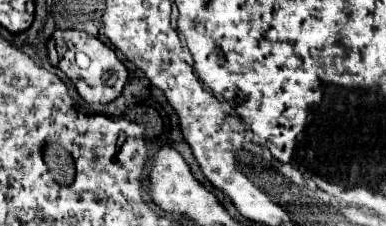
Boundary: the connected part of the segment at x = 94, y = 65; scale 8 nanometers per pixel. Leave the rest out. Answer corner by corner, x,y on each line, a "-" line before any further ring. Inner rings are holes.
57,29
53,33
53,39
55,39
55,45
57,45
57,53
59,53
59,65
57,67
75,83
79,95
87,103
111,103
121,95
121,91
123,91
125,83
127,83
127,69
125,69
125,65
119,61
119,57
115,55
115,51
109,45
105,45
103,41
99,41
97,37
93,37
93,35
85,33
85,31
73,29
-
105,71
117,73
119,79
117,79
117,83
113,87
103,85
101,75

